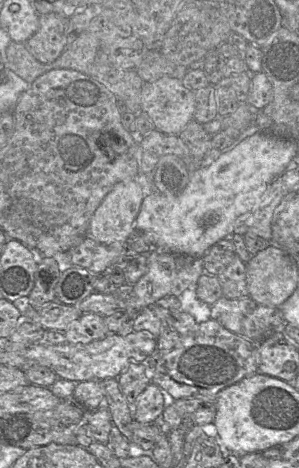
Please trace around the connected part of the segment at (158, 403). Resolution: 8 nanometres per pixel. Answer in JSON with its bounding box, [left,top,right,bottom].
[132,382,169,424]

